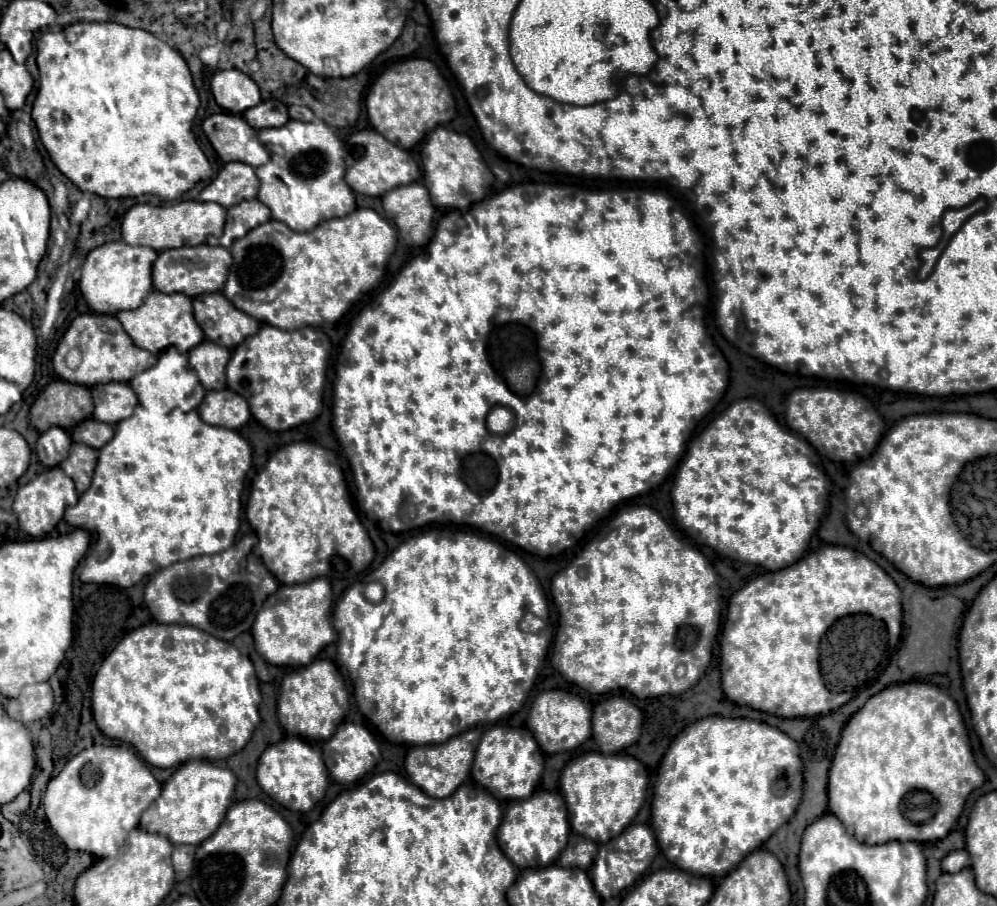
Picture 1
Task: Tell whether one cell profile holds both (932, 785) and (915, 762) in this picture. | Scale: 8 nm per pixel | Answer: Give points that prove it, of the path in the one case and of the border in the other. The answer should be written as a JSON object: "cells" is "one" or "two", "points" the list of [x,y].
{"cells":"one","points":[[919,775]]}

